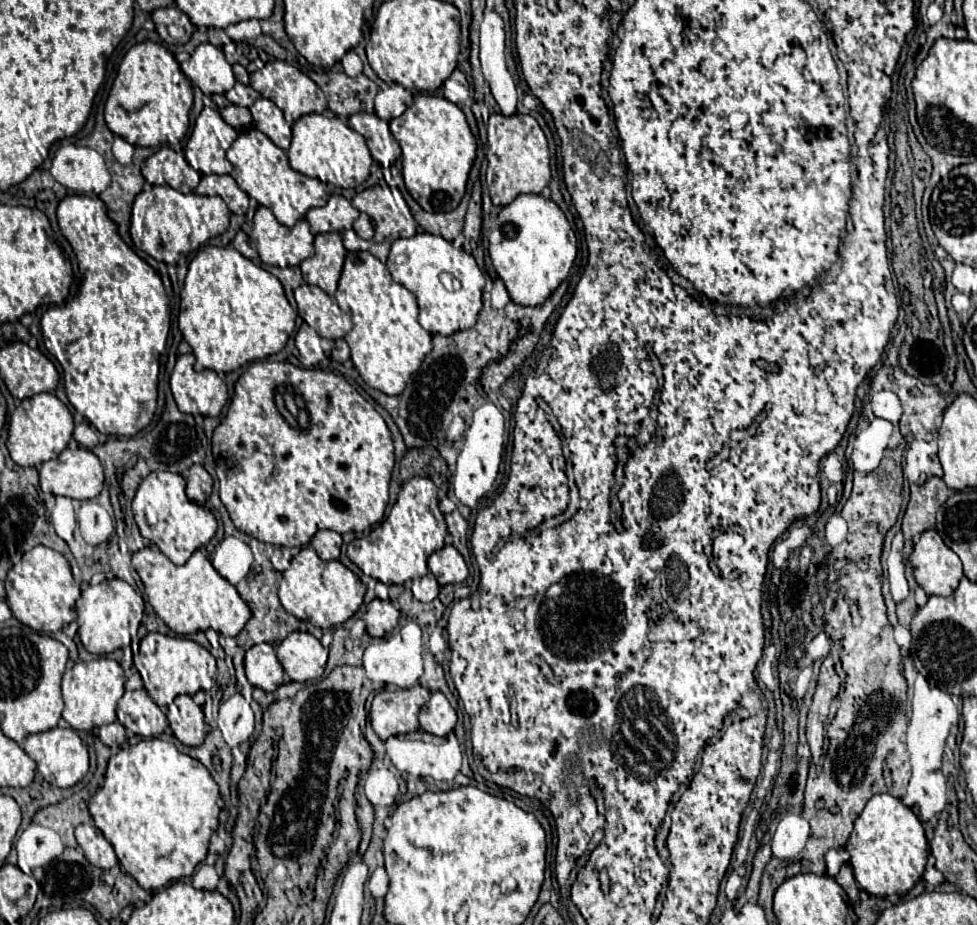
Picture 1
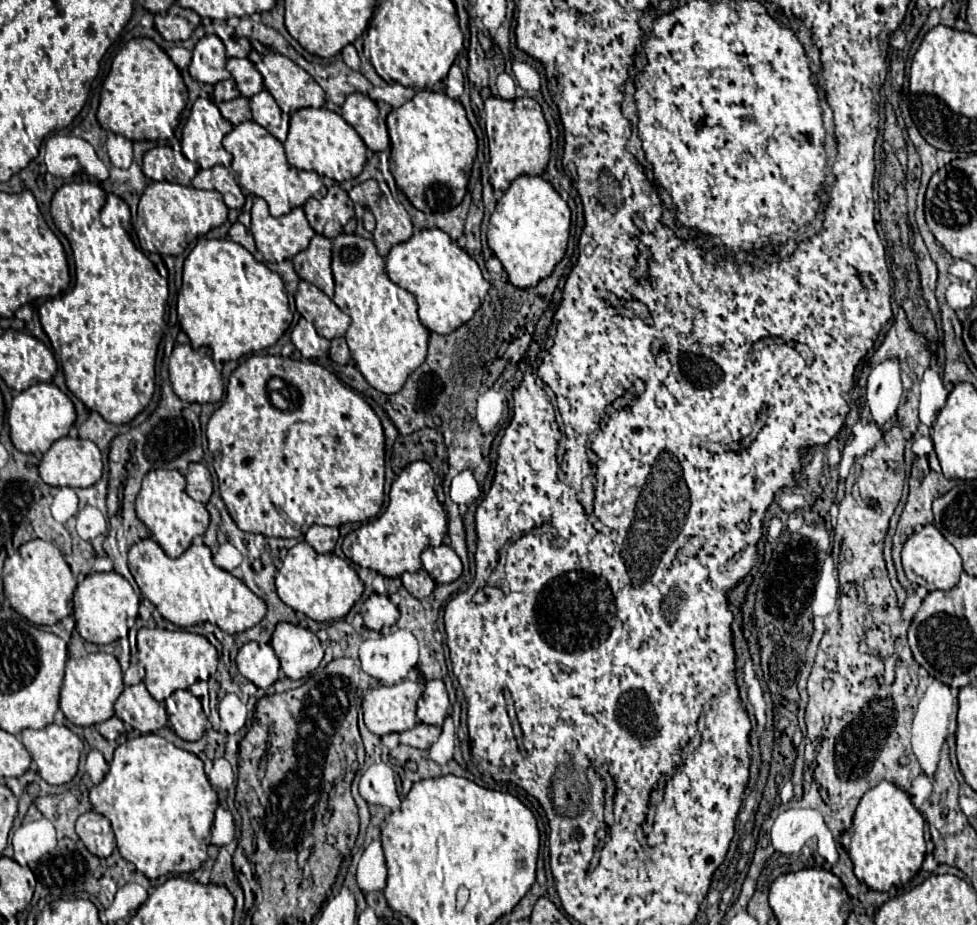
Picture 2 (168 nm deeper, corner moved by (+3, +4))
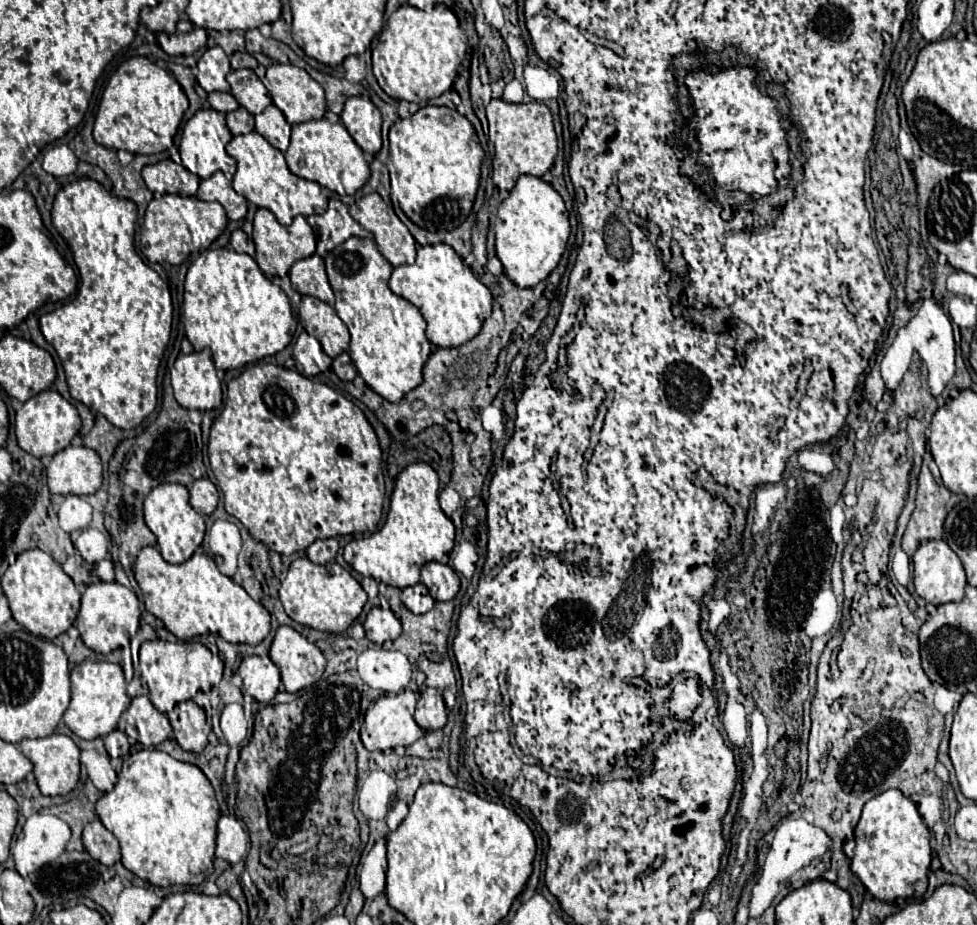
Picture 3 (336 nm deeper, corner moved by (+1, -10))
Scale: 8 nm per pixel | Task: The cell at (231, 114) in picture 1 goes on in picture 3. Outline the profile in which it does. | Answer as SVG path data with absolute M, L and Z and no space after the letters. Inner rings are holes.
M245 108L229 112L225 118L227 118L227 126L229 126L229 130L231 130L233 136L247 134L247 132L253 130L253 116Z

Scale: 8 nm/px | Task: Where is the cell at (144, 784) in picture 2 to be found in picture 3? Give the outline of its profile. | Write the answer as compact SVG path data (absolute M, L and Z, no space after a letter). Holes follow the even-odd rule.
M141 750L123 762L113 792L97 802L97 816L121 844L121 862L153 886L201 884L213 872L219 804L207 776L161 750Z

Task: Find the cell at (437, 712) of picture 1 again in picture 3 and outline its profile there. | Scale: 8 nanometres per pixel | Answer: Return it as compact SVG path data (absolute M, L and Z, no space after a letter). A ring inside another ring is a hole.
M425 688L417 700L415 720L423 730L439 730L447 724L447 706L437 688Z

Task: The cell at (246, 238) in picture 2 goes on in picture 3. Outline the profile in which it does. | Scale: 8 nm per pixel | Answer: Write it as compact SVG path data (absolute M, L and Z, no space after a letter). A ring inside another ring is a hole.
M235 230L235 232L231 234L231 248L233 248L233 250L237 250L237 252L243 252L243 254L255 256L253 240L251 240L243 230Z

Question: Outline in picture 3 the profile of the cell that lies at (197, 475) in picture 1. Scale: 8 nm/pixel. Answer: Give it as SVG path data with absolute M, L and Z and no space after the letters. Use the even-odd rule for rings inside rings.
M201 478L201 480L195 480L189 488L189 494L191 494L191 506L201 514L201 516L209 516L215 508L217 508L217 502L219 502L219 492L215 488L215 484L207 478Z

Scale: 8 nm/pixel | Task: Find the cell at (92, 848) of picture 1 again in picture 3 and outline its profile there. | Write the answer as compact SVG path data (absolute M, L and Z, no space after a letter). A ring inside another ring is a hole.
M93 820L83 828L83 844L85 850L105 866L113 866L121 860L117 838L101 824L101 820Z

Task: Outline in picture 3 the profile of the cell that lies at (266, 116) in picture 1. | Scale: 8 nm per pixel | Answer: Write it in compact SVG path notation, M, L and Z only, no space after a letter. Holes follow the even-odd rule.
M271 104L267 106L267 110L263 110L261 114L255 116L255 130L275 148L279 148L281 152L287 150L289 146L289 134L291 134L291 124L285 120L283 112Z

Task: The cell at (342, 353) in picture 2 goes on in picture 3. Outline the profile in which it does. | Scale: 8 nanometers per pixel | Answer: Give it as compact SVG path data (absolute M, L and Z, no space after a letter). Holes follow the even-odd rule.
M347 352L339 354L339 356L333 360L333 370L335 370L335 374L337 374L341 380L345 380L345 382L353 382L353 378L357 376L357 370L355 370L355 366L353 366L353 362L351 362L351 358L349 358Z

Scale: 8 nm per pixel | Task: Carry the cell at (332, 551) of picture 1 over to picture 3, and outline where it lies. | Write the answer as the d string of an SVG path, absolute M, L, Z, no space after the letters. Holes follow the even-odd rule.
M325 538L325 540L315 540L309 548L307 548L307 558L313 564L327 564L329 560L335 558L339 548L339 542L335 538Z

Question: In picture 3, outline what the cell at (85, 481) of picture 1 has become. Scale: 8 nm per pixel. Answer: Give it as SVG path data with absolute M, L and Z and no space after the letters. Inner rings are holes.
M67 446L57 452L47 468L47 482L53 494L95 494L101 488L103 466L93 448Z

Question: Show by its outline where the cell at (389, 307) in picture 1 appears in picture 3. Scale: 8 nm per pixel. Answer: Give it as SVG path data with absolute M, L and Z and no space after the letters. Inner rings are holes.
M349 238L331 252L325 254L325 266L327 276L331 282L331 288L335 292L335 310L337 316L343 320L343 324L349 328L351 334L351 360L359 372L359 376L367 382L371 390L375 390L379 396L387 398L389 402L399 402L407 392L419 386L421 370L431 354L431 344L425 336L425 320L417 306L413 306L409 300L393 294L387 286L389 276L393 272L393 266L387 262L387 258L377 250L377 244L371 238Z

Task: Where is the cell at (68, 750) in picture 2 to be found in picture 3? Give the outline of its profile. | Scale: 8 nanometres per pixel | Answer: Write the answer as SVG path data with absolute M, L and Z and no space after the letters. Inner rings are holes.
M53 732L51 736L45 736L45 738L25 738L25 740L21 740L19 748L33 762L35 780L39 784L39 790L45 796L69 794L77 786L79 772L81 772L81 766L79 766L79 748L77 748L77 744L69 736Z

